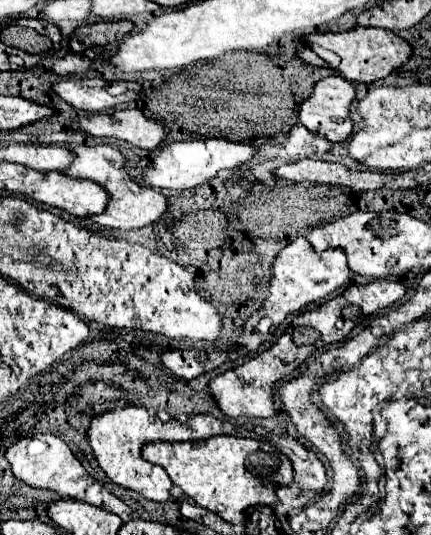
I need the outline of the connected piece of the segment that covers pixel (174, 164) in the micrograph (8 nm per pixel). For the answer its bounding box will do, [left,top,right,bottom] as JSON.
[142,139,254,189]

